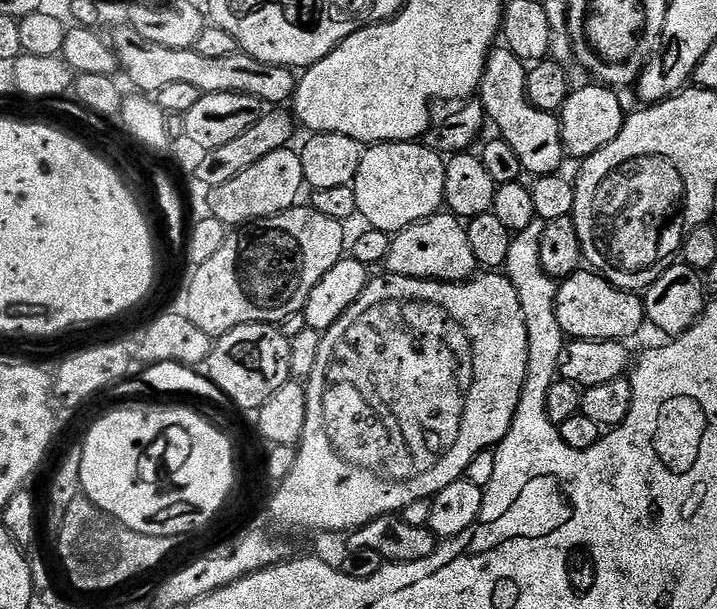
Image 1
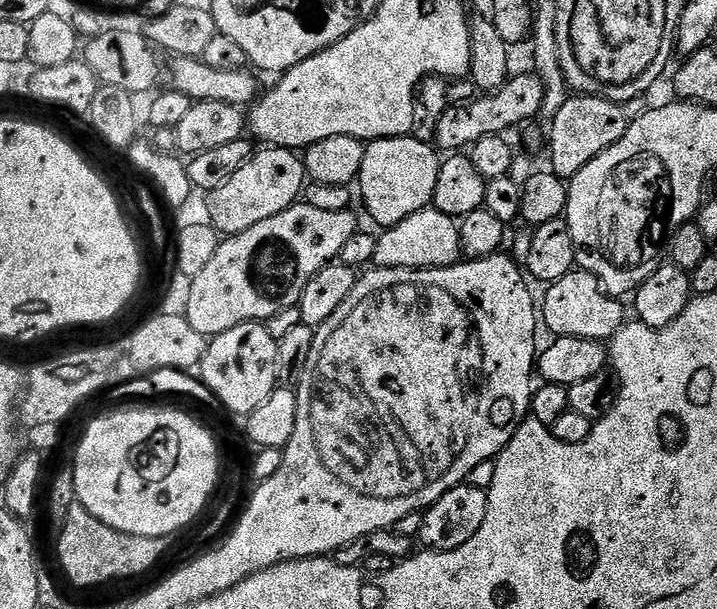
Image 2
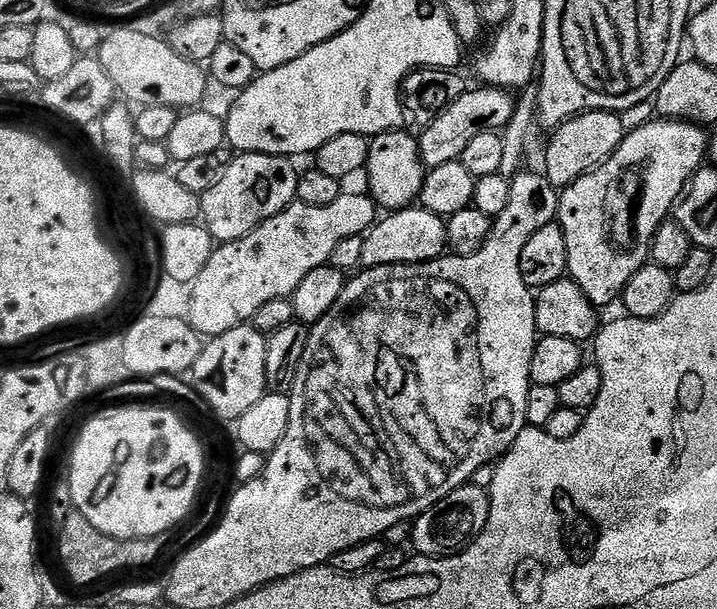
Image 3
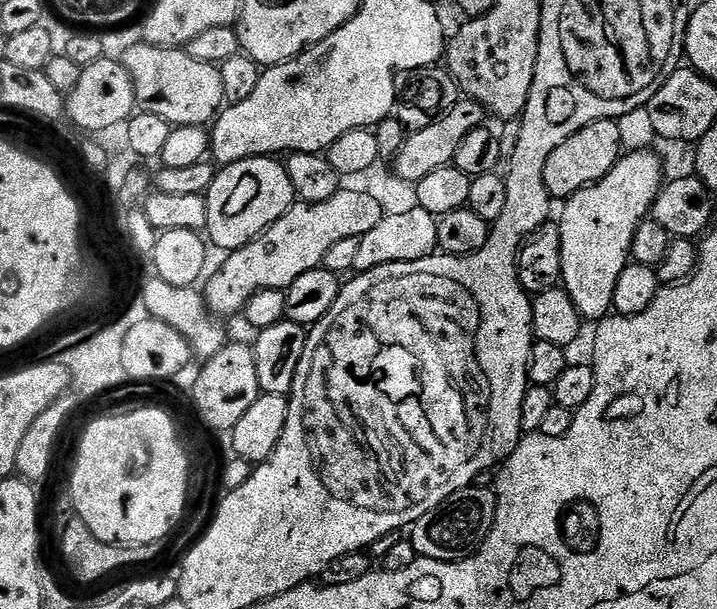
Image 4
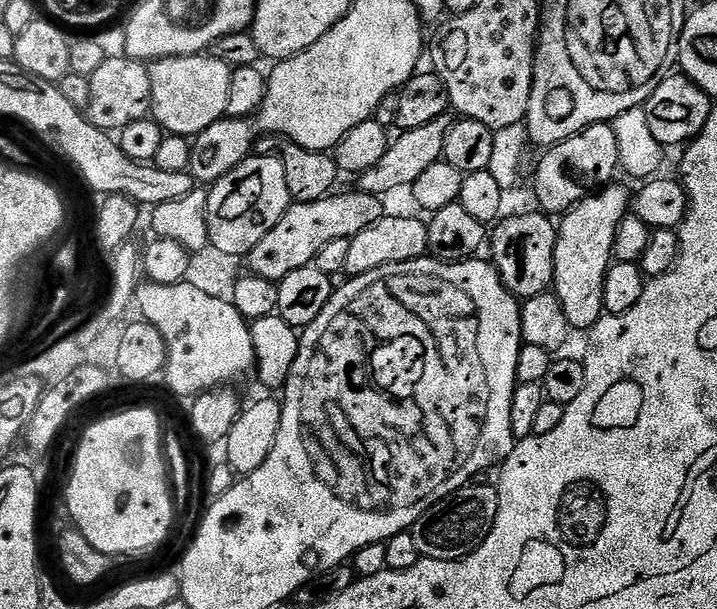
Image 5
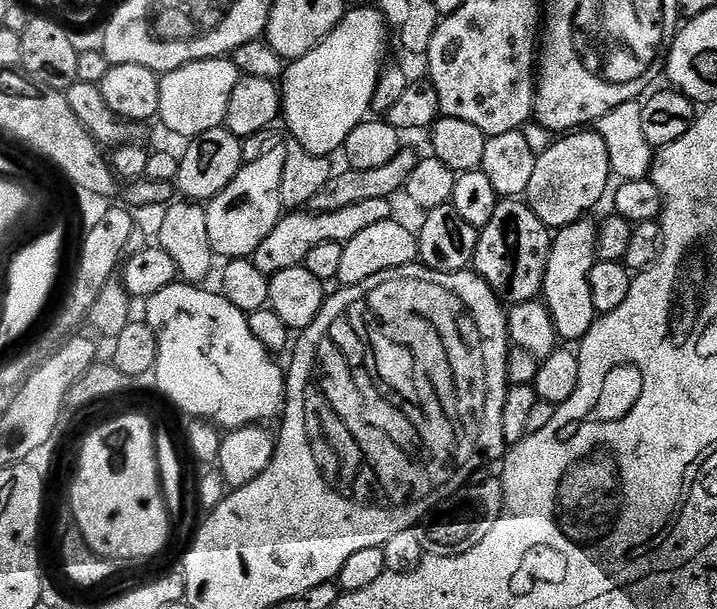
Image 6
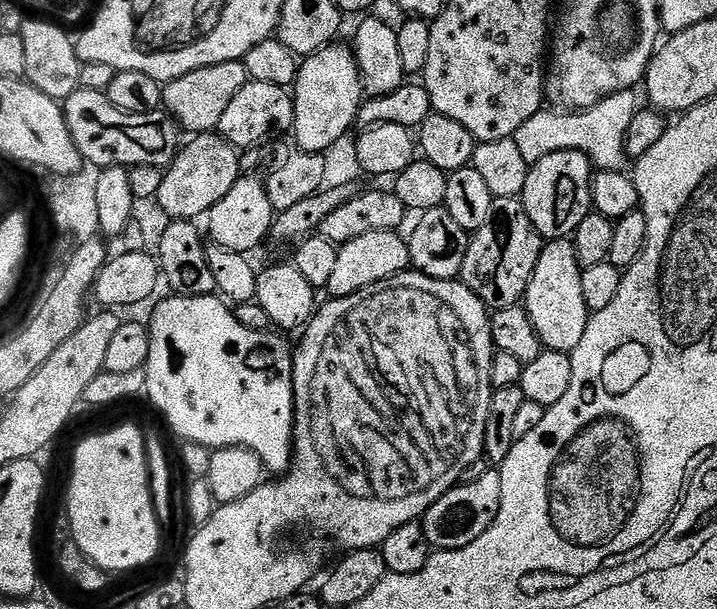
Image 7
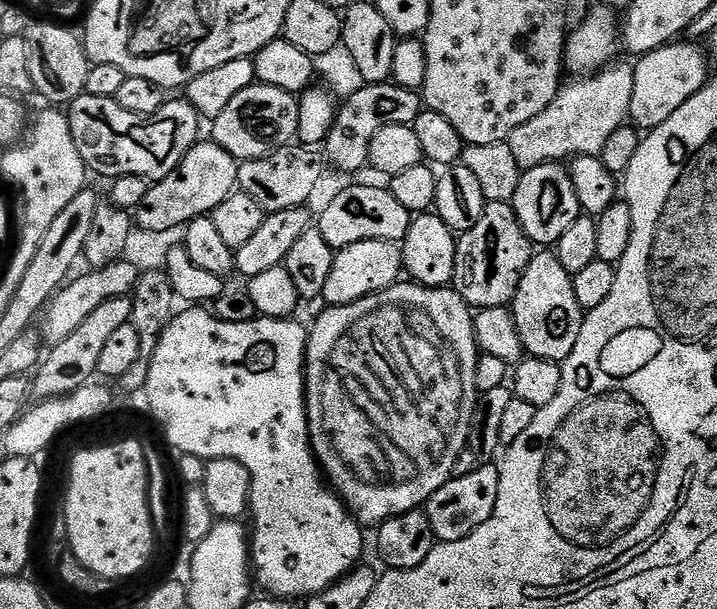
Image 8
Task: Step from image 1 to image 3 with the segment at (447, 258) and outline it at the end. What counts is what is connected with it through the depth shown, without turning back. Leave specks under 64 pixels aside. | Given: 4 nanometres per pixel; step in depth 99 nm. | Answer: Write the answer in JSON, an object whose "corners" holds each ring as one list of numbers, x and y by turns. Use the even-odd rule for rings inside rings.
{"corners":[[409,206,385,215,385,218,377,219,376,223,368,229,364,236,362,246,362,265,365,269,378,266,390,266,391,264,425,264,431,260,438,260,445,255,448,239,446,238,446,220,443,216,436,216,430,210,419,206]]}

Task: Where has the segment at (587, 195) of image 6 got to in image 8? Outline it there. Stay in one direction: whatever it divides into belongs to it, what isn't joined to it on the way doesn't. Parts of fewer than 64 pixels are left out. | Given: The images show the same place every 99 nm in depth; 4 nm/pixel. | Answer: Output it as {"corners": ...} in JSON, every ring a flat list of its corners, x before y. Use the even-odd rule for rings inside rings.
{"corners":[[563,163,539,164,527,169,518,182,510,201,518,222,528,239,536,246,555,246,558,238,582,215,572,173]]}

